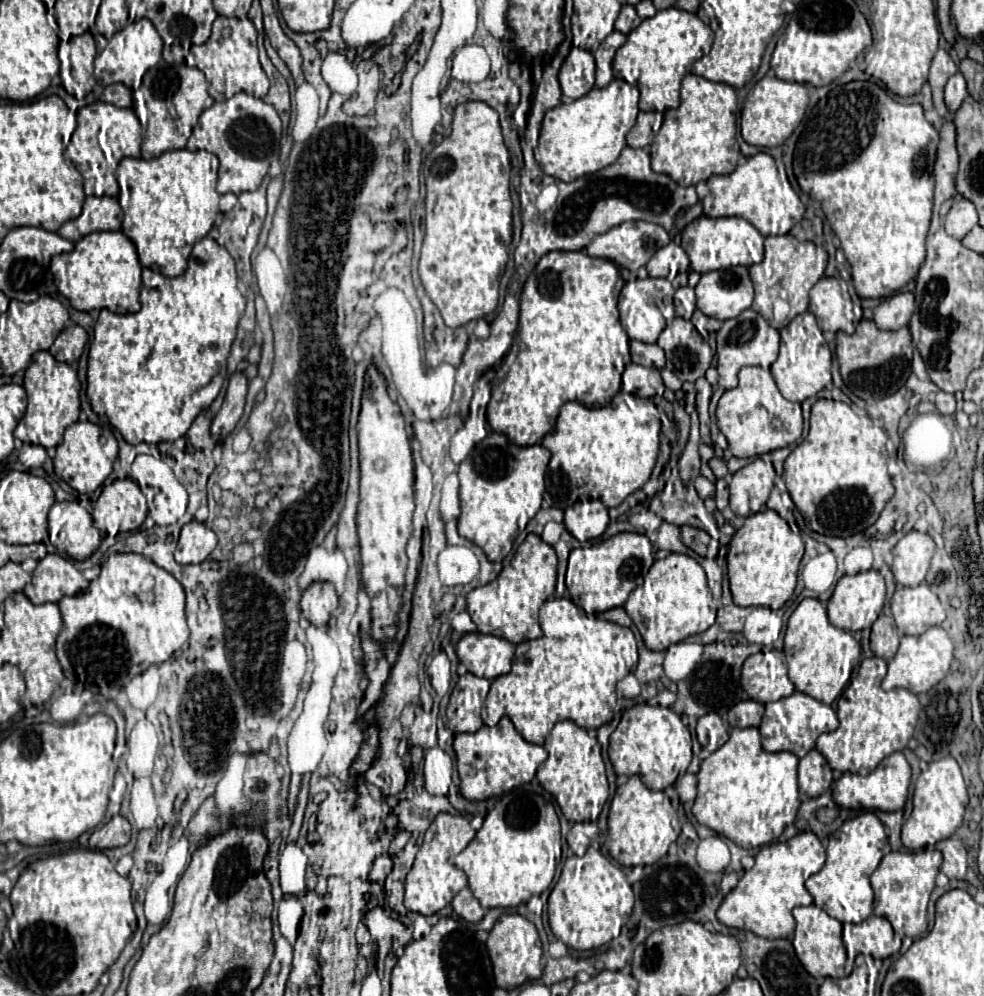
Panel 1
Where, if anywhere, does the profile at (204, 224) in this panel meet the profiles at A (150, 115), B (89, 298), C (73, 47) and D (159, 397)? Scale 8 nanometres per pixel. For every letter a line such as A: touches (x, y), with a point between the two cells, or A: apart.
A: touches (162, 153)
B: touches (133, 245)
C: apart
D: touches (185, 268)

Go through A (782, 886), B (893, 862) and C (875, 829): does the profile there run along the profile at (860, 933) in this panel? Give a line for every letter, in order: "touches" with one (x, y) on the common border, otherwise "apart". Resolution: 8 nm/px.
A: apart
B: touches (889, 923)
C: touches (856, 923)

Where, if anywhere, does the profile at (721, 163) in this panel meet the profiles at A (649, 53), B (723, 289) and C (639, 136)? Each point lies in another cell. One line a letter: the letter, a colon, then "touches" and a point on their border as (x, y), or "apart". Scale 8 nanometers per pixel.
A: touches (679, 94)
B: apart
C: touches (657, 131)

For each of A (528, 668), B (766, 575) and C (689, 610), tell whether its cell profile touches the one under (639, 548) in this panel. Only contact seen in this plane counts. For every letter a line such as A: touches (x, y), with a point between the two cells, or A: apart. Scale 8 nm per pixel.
A: touches (580, 607)
B: apart
C: touches (639, 585)

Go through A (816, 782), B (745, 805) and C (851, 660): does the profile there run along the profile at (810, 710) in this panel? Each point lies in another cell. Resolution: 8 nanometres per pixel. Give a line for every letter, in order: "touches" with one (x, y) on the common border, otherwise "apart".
A: touches (807, 753)
B: touches (774, 751)
C: touches (814, 698)

